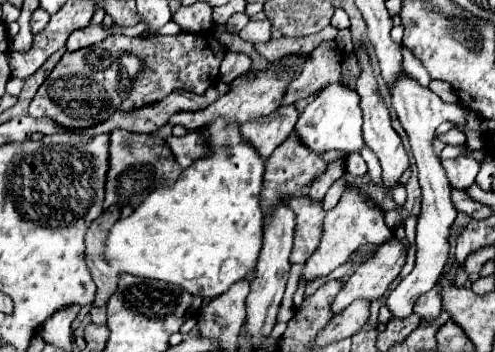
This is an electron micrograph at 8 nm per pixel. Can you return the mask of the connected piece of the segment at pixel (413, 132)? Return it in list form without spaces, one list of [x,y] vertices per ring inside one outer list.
[[[408,75],[402,77],[402,81],[398,81],[394,85],[392,91],[392,105],[398,113],[398,119],[410,139],[410,149],[418,167],[418,181],[420,181],[420,189],[422,189],[422,209],[420,209],[420,217],[418,217],[418,227],[416,227],[416,265],[412,269],[412,273],[408,277],[404,277],[388,295],[388,307],[394,313],[394,317],[408,317],[412,313],[414,301],[430,291],[434,287],[434,283],[438,281],[440,273],[446,269],[448,259],[450,259],[450,227],[458,215],[452,199],[450,199],[450,183],[446,177],[444,167],[440,165],[440,157],[434,155],[432,149],[432,139],[434,133],[438,129],[438,125],[444,122],[453,122],[461,125],[465,123],[464,111],[458,105],[448,105],[444,103],[438,95],[434,95],[430,89],[424,89],[422,85],[418,85],[414,79],[410,79]]]

